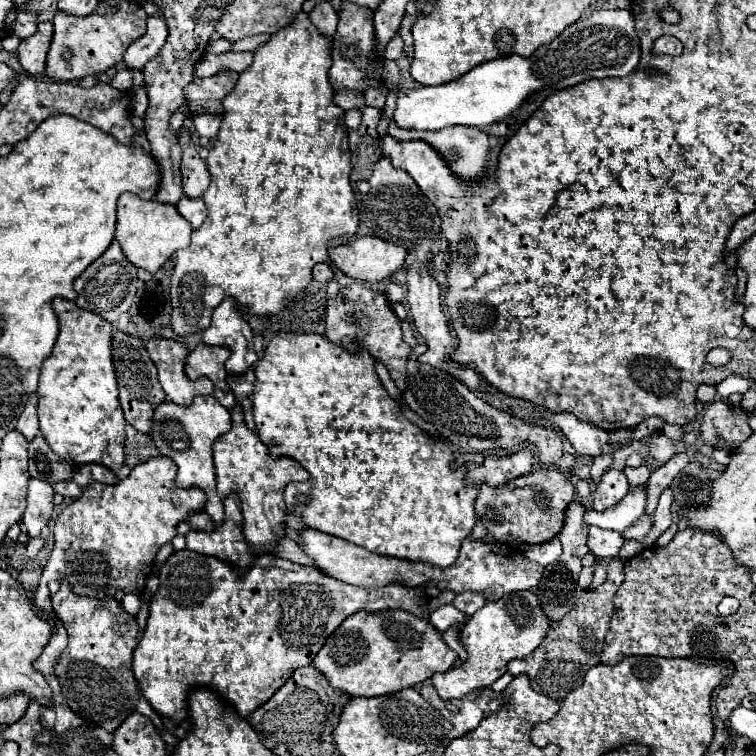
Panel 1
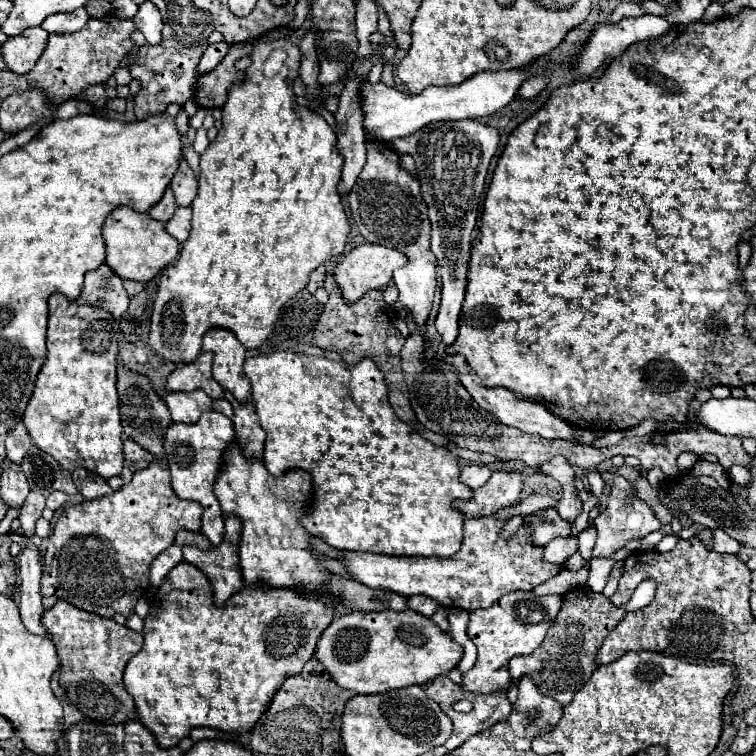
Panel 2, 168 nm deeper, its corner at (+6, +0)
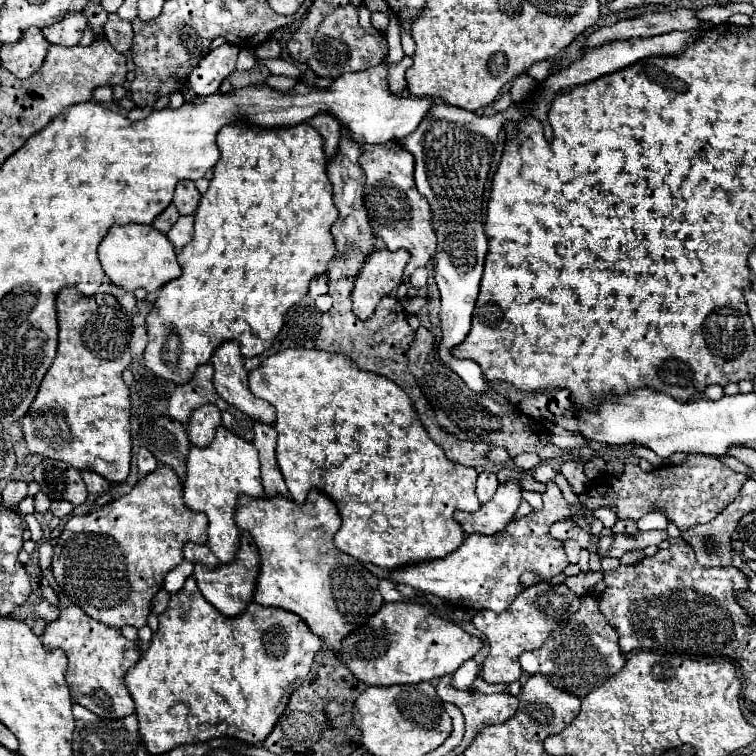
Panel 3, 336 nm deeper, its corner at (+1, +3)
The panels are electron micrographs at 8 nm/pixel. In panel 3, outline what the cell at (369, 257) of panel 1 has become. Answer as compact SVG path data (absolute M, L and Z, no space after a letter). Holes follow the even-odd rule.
M375 248L365 258L351 292L353 312L361 320L367 320L373 314L381 296L393 292L395 286L403 282L403 268L409 258L407 250L391 252L387 248Z

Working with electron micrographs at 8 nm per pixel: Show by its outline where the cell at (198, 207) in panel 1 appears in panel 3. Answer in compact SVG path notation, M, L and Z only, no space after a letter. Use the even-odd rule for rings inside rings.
M193 214L191 216L181 216L173 224L173 228L167 232L167 236L177 250L183 248L185 244L189 244L193 240Z

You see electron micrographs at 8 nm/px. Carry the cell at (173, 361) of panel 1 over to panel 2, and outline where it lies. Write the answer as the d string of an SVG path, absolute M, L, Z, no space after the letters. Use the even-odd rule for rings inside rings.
M200 389L194 393L166 393L164 401L172 413L174 423L196 423L200 413L212 409L212 399Z

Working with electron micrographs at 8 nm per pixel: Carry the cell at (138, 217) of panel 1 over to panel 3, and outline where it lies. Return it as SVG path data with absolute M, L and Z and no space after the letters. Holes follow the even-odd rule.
M121 224L111 226L103 242L99 244L99 260L113 284L121 284L127 292L145 288L147 292L157 290L165 282L181 276L181 266L175 256L175 246L167 234L159 232L151 224Z

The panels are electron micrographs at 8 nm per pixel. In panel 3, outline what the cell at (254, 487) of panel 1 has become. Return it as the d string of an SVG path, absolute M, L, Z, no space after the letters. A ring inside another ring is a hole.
M317 488L309 492L305 504L297 504L293 498L283 494L259 498L241 494L235 510L235 522L239 528L247 530L253 536L259 550L261 568L253 600L263 606L277 606L299 614L307 622L307 626L319 638L323 638L327 648L339 652L341 638L353 632L357 626L365 624L367 618L373 616L383 606L383 598L377 590L377 578L359 560L353 560L349 554L343 554L341 550L335 548L333 536L341 526L341 518L333 500L321 494Z

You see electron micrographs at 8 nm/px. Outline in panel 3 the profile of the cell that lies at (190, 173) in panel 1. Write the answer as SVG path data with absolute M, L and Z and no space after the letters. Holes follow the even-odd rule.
M181 180L175 188L175 198L173 198L173 204L179 208L179 214L185 216L185 214L193 214L197 204L199 204L199 190L195 188L195 182L193 180Z

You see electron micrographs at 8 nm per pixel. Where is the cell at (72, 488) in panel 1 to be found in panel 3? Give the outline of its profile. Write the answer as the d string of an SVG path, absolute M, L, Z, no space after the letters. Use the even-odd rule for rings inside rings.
M53 500L53 504L51 504L51 512L53 512L57 518L69 516L71 510L73 510L73 504L69 504L69 502L65 502L65 500Z

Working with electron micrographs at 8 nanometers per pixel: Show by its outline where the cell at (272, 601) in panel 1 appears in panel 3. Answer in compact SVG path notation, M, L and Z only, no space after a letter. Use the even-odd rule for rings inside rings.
M189 576L183 588L171 594L167 610L159 614L159 628L147 652L127 670L127 688L135 700L139 734L147 750L151 754L163 754L181 744L197 744L221 736L259 744L273 730L289 702L293 686L309 674L313 656L321 648L321 638L295 612L249 602L239 616L229 618L199 594L195 578Z

